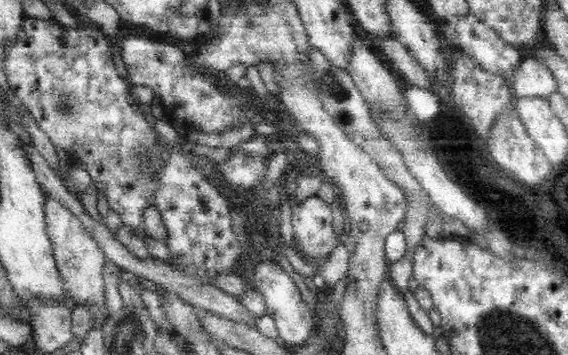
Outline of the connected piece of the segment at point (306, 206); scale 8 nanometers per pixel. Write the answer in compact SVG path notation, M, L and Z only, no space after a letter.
M307 195L299 203L295 203L292 210L293 230L298 251L313 263L320 263L320 258L325 257L338 245L337 236L334 235L331 222L333 219L332 203L323 200L321 195L317 197Z

